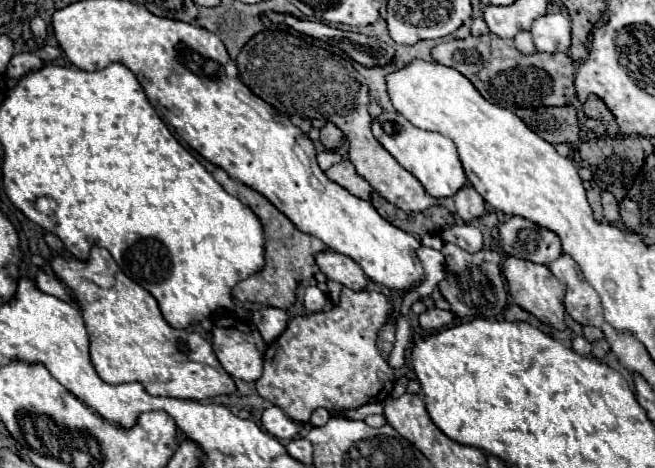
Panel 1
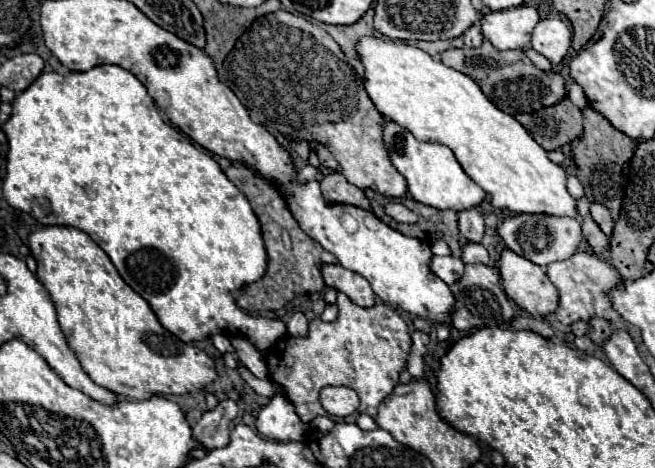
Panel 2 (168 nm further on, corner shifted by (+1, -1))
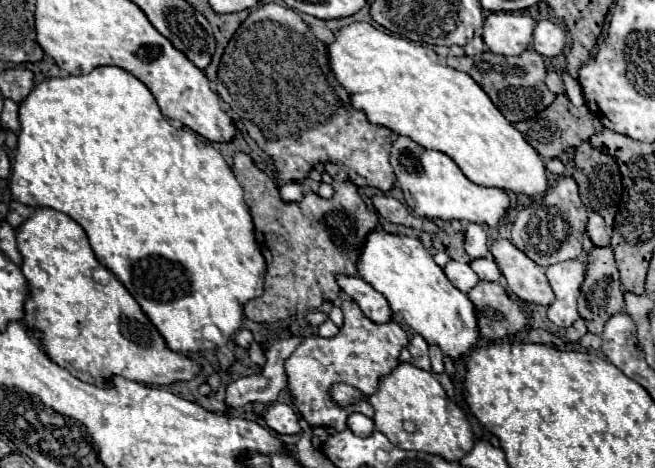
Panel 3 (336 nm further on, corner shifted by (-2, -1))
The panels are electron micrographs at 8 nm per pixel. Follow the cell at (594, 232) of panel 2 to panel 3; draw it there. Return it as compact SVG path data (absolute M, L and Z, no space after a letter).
M594 246L588 252L588 270L586 270L586 280L582 284L582 294L578 298L578 312L580 316L586 320L588 332L592 334L602 334L604 324L608 322L608 318L612 318L614 314L622 312L622 284L618 278L618 268L614 262L614 254L612 248L608 246Z

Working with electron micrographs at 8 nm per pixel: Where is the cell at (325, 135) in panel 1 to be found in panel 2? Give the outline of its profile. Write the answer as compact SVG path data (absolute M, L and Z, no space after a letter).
M317 146L317 156L319 156L319 162L321 162L321 166L325 166L325 168L329 168L329 170L339 170L339 164L337 164L337 160L333 158L333 154L325 148L325 146Z

